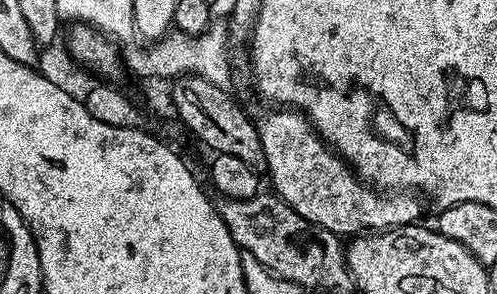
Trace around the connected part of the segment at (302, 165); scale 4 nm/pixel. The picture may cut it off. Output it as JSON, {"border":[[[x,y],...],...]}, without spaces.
{"border":[[[271,109],[271,112],[264,117],[263,120],[258,120],[257,123],[259,129],[259,136],[261,137],[261,149],[265,153],[265,171],[271,174],[271,183],[273,186],[274,194],[278,195],[280,199],[283,199],[293,210],[297,213],[301,213],[301,217],[305,217],[305,221],[309,221],[313,225],[317,225],[321,229],[329,229],[335,235],[340,237],[354,237],[356,235],[361,235],[364,233],[378,233],[380,231],[386,231],[389,227],[406,227],[408,225],[414,224],[415,219],[419,215],[419,203],[420,200],[416,198],[414,194],[411,193],[380,193],[376,188],[366,184],[350,167],[347,166],[347,162],[343,160],[343,156],[336,153],[332,148],[328,147],[326,143],[320,139],[315,128],[312,127],[307,116],[300,113],[295,109]]]}

